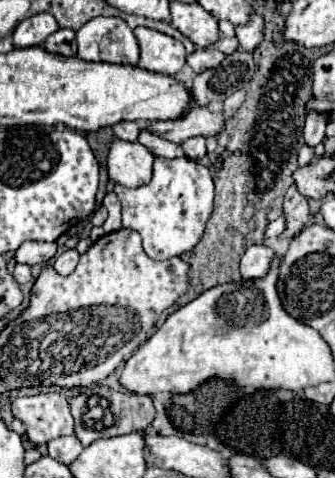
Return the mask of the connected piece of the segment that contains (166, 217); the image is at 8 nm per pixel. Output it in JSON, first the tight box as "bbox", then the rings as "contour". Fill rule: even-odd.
{"bbox":[114,157,214,259],"contour":[[[158,157],[154,163],[154,175],[148,185],[128,189],[122,185],[114,187],[122,203],[122,227],[134,229],[142,237],[142,245],[152,259],[170,259],[184,255],[194,249],[204,233],[204,225],[212,213],[214,181],[208,167],[188,159],[166,159]]]}

